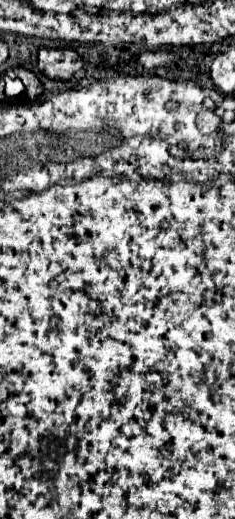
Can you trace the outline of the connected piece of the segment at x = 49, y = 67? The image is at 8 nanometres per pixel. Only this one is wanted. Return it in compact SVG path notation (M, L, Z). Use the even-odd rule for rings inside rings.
M40 48L38 68L50 80L70 80L82 66L82 58L72 48Z

